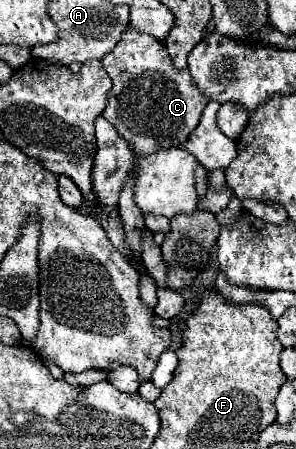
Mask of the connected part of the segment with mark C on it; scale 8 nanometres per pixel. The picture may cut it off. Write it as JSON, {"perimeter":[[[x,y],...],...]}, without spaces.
{"perimeter":[[[127,29],[121,41],[115,45],[115,49],[107,53],[101,63],[105,65],[109,77],[113,79],[113,87],[107,95],[107,107],[103,111],[103,117],[129,143],[135,155],[133,169],[119,197],[119,215],[125,225],[129,249],[141,253],[141,229],[145,225],[143,225],[143,213],[141,209],[137,209],[133,201],[137,165],[145,155],[157,153],[159,149],[183,147],[189,141],[189,135],[197,129],[201,113],[209,99],[197,89],[187,69],[179,71],[173,67],[165,45],[157,41],[153,35]]]}

